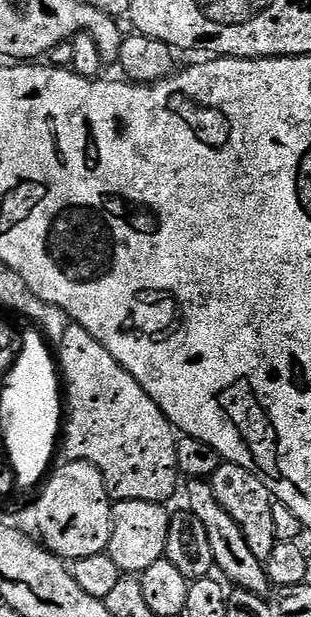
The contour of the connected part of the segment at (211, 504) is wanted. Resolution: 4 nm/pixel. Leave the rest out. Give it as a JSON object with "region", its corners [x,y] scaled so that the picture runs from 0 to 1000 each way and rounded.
{"region":[[[614,776],[598,781],[598,786],[601,812],[614,817],[605,818],[608,830],[633,835],[633,841],[646,841],[646,849],[659,853],[659,867],[672,867],[672,893],[685,893],[691,922],[746,950],[836,964],[875,959],[878,950],[859,930],[855,914],[833,909],[826,900],[814,900],[814,887],[801,887],[788,867],[775,861],[775,854],[762,854],[749,835],[736,835],[736,828],[723,828],[723,822],[711,822],[711,815],[698,815],[675,778]]]}

